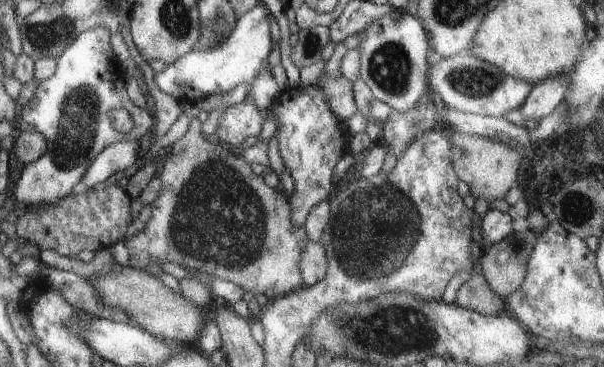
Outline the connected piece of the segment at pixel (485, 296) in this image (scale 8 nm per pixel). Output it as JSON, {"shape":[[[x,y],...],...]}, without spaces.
{"shape":[[[471,270],[470,277],[458,290],[453,303],[464,309],[476,311],[482,315],[502,315],[505,312],[504,301],[487,286],[483,275]]]}

